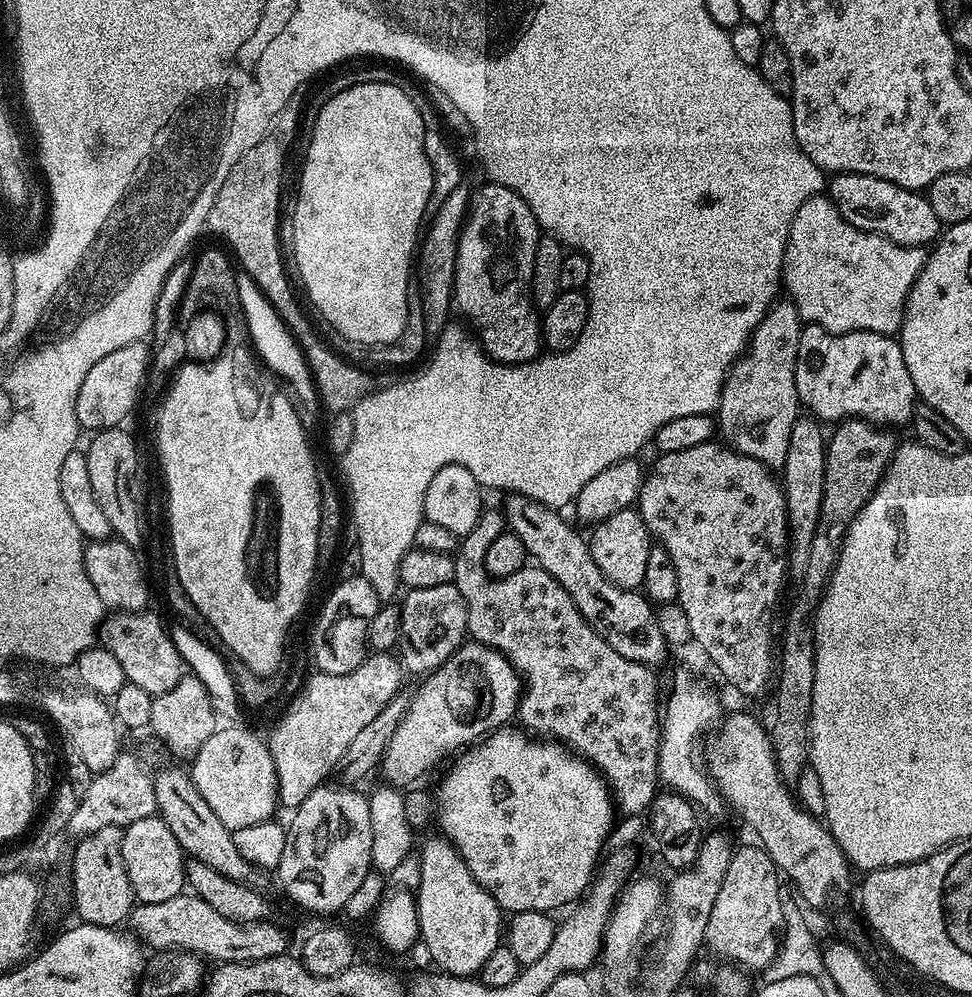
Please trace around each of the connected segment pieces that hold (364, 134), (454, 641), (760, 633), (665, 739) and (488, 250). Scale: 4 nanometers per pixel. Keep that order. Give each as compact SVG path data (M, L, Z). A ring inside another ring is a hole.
M368 80L365 84L352 84L349 88L344 88L341 92L336 92L329 95L324 102L328 108L324 108L324 116L319 116L316 124L316 140L312 140L312 148L308 156L308 172L302 174L302 195L300 196L300 212L296 212L290 219L290 226L292 226L292 256L296 259L296 268L300 271L300 280L304 283L304 288L308 291L308 296L312 299L314 307L320 311L320 316L333 329L331 330L337 336L344 336L347 340L352 341L353 344L361 346L371 346L373 344L393 344L395 340L401 339L404 333L408 330L408 294L410 285L408 285L408 275L410 277L414 272L414 257L418 252L418 241L422 236L422 226L424 216L428 212L428 203L430 202L430 190L434 190L434 170L430 166L430 158L426 156L426 146L424 145L424 116L418 114L418 106L414 106L411 95L406 91L403 92L396 84L387 84L384 80Z
M455 583L409 588L403 596L398 604L400 609L398 659L405 673L413 672L420 678L442 667L447 660L452 659L461 644L465 643L468 636L466 602L456 589Z
M709 442L703 444L702 446L690 446L690 450L682 450L681 452L665 452L663 454L657 455L656 460L656 469L649 471L644 478L644 484L640 487L640 498L638 501L638 511L641 518L646 522L648 527L648 535L652 537L653 541L659 547L664 548L670 554L670 558L674 562L674 570L678 570L678 594L676 595L676 600L678 601L680 608L686 610L686 618L690 618L690 630L692 631L692 638L695 644L695 647L700 647L702 651L708 655L708 660L717 668L718 671L724 675L724 680L732 688L737 688L744 696L756 696L764 687L767 689L769 685L773 683L774 680L774 648L772 652L772 611L776 608L776 603L780 600L780 591L784 588L784 572L789 571L788 566L788 515L786 514L786 498L784 497L784 489L782 487L781 481L776 480L774 477L773 469L769 468L767 464L758 462L754 458L749 456L743 456L740 452L737 452L735 448L731 446L725 446L723 443L716 444L717 442Z
M680 672L676 676L676 681L672 684L672 693L668 696L668 701L663 701L662 715L660 721L660 749L658 750L658 770L660 771L660 784L665 789L679 792L687 800L692 801L697 809L709 812L716 816L720 812L722 797L716 791L713 781L707 771L696 761L696 752L692 747L696 744L696 739L703 734L708 723L719 717L720 700L708 688L700 688L696 680L691 680L686 673Z
M484 182L480 189L476 188L471 193L467 219L457 242L454 304L468 315L467 323L474 329L484 355L498 364L524 364L541 355L542 320L532 299L534 258L541 235L530 206L526 206L526 202L522 202L522 198L514 194L514 190L501 184Z

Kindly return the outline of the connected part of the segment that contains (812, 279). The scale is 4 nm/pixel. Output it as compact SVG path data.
M827 195L811 196L798 206L794 222L790 222L784 251L782 288L788 291L785 292L787 299L798 310L801 321L817 324L828 332L877 332L892 336L899 333L904 320L904 304L918 274L924 269L925 259L923 247L902 246L884 236L850 226Z

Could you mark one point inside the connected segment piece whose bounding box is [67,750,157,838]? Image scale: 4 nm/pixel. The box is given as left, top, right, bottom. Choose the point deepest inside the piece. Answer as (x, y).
(126, 791)

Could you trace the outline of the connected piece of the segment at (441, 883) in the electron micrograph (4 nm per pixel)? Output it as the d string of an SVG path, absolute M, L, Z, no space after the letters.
M428 840L420 852L420 889L415 889L416 913L420 923L419 939L424 940L424 948L432 955L437 969L450 976L472 978L479 973L480 967L502 944L502 909L496 900L470 874L466 862L456 853L456 848L447 840Z

